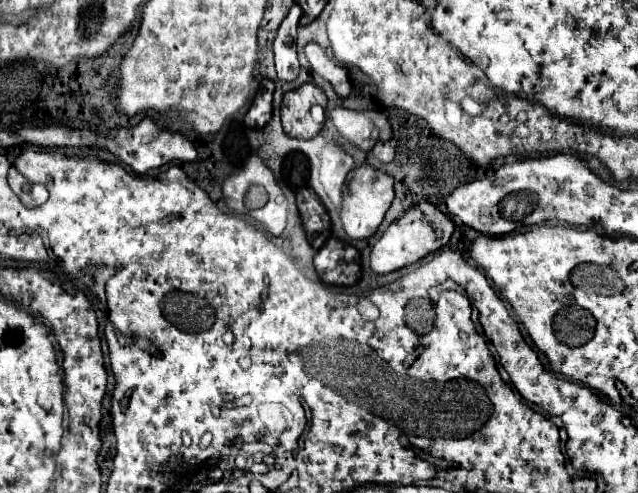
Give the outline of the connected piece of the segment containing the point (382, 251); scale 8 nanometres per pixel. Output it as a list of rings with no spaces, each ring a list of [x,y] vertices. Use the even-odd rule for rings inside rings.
[[[421,201],[419,205],[407,209],[407,213],[403,213],[403,217],[393,221],[389,225],[389,229],[383,233],[383,237],[373,245],[371,269],[377,275],[385,275],[385,273],[397,271],[405,265],[413,265],[415,261],[423,259],[431,251],[437,251],[439,247],[443,247],[449,241],[451,233],[453,233],[453,221],[447,215],[443,215],[437,207],[433,207],[431,203]]]

